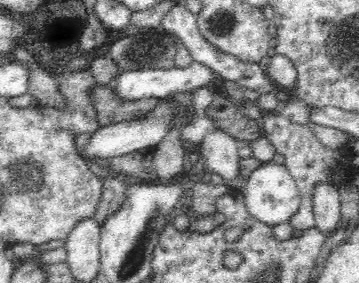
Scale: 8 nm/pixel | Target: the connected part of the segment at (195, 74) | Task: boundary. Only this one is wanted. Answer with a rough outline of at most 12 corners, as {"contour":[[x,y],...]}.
{"contour":[[210,68],[124,71],[112,85],[122,100],[162,98],[204,88]]}

